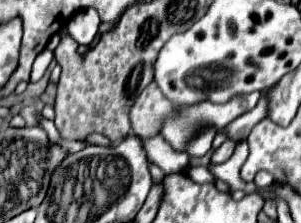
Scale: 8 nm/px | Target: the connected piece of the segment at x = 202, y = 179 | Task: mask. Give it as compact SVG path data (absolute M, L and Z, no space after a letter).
M203 166L191 168L191 170L189 170L189 178L191 178L191 180L195 180L195 182L199 182L199 184L205 184L205 182L215 182L215 176L213 176L207 168L203 168Z

